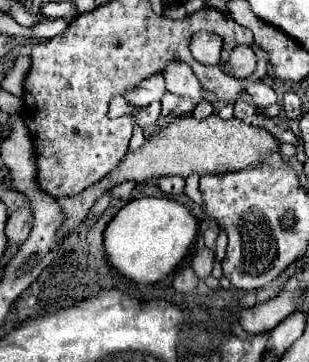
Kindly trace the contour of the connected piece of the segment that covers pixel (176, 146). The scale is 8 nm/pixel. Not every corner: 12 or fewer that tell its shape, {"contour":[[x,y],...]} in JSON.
{"contour":[[191,114],[161,128],[119,168],[59,198],[69,234],[113,186],[225,174],[277,150],[263,128]]}

